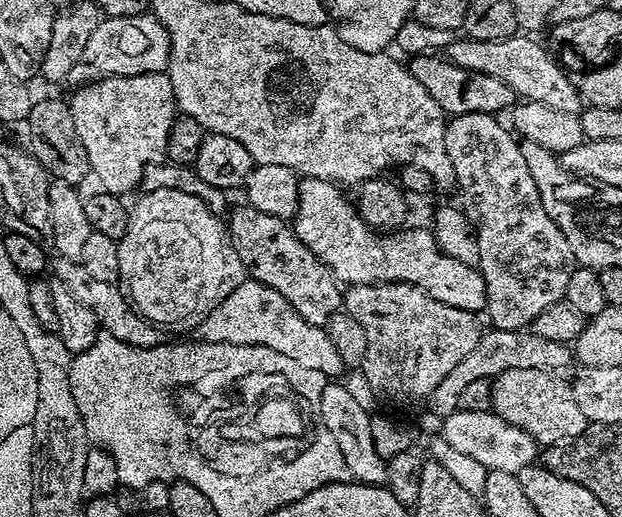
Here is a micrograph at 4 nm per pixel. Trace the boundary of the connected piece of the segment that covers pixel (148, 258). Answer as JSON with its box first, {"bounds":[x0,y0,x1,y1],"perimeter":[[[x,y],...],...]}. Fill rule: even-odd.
{"bounds":[116,190,246,325],"perimeter":[[[154,190],[153,192],[144,192],[141,197],[141,200],[138,201],[136,205],[134,203],[131,205],[128,213],[126,234],[122,234],[122,238],[116,246],[118,250],[119,283],[122,285],[123,291],[126,293],[132,307],[135,308],[145,320],[148,320],[154,325],[188,324],[191,320],[193,320],[193,322],[199,322],[210,314],[210,310],[214,310],[219,306],[231,292],[238,290],[240,283],[246,279],[242,258],[238,258],[238,254],[232,249],[231,244],[228,243],[228,229],[225,221],[221,219],[221,217],[214,215],[198,198],[194,198],[194,194],[186,194],[182,190]]]}

